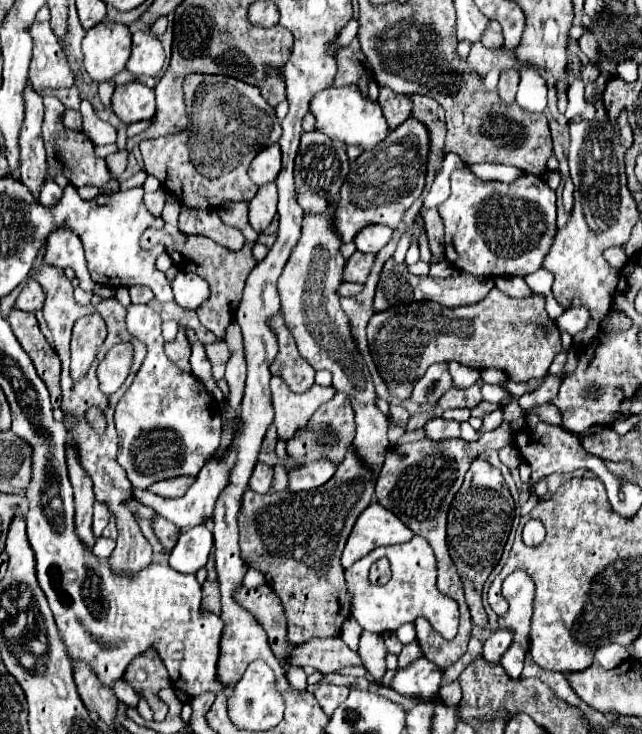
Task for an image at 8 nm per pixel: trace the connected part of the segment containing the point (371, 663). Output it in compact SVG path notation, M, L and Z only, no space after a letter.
M362 632L358 654L364 660L364 666L372 674L374 682L382 686L382 678L386 674L386 654L388 654L384 638L372 632Z

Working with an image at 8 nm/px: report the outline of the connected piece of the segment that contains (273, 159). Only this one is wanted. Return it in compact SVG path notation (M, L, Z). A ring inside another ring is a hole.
M272 144L266 150L262 150L250 164L248 176L254 184L266 184L272 182L280 172L280 146Z

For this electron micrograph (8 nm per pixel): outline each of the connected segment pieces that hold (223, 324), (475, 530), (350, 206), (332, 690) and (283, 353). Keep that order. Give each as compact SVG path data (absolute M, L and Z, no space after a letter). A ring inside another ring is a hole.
M172 194L166 196L166 206L162 210L162 220L164 220L164 228L160 230L146 230L142 236L142 248L150 248L156 244L164 244L168 256L172 258L176 268L186 268L194 274L198 274L200 278L204 278L210 284L210 298L208 302L204 302L196 314L200 318L200 324L210 330L216 338L224 338L228 324L232 322L234 314L236 314L236 306L240 304L242 298L242 290L244 290L244 282L248 278L248 274L252 272L252 268L256 266L256 260L252 256L252 242L246 242L242 250L238 252L230 252L224 246L216 244L214 240L206 238L206 236L186 236L178 230L176 226L176 212L180 212L180 204L176 204L176 198Z
M476 458L466 472L464 484L458 490L450 512L448 512L448 550L458 568L464 584L466 602L472 612L472 622L476 626L486 626L486 612L482 606L482 586L492 572L492 568L502 558L502 550L510 536L514 520L514 500L498 468L482 458Z
M414 118L402 122L376 148L364 150L352 164L350 174L340 188L336 210L336 230L342 242L352 242L356 232L370 224L396 228L410 204L422 194L428 160L428 130Z
M324 684L314 692L316 700L320 702L322 710L330 716L332 710L338 708L338 704L342 704L348 698L348 688L346 686L334 686L334 684Z
M280 312L268 320L268 326L272 326L272 332L278 338L278 354L270 366L272 376L280 376L292 392L306 392L314 384L316 370L300 356Z

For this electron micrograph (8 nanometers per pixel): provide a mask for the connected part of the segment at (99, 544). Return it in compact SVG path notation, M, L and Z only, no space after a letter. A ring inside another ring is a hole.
M98 538L96 544L94 544L94 554L100 558L100 560L108 560L112 556L112 550L114 550L116 542L110 540L110 538Z

